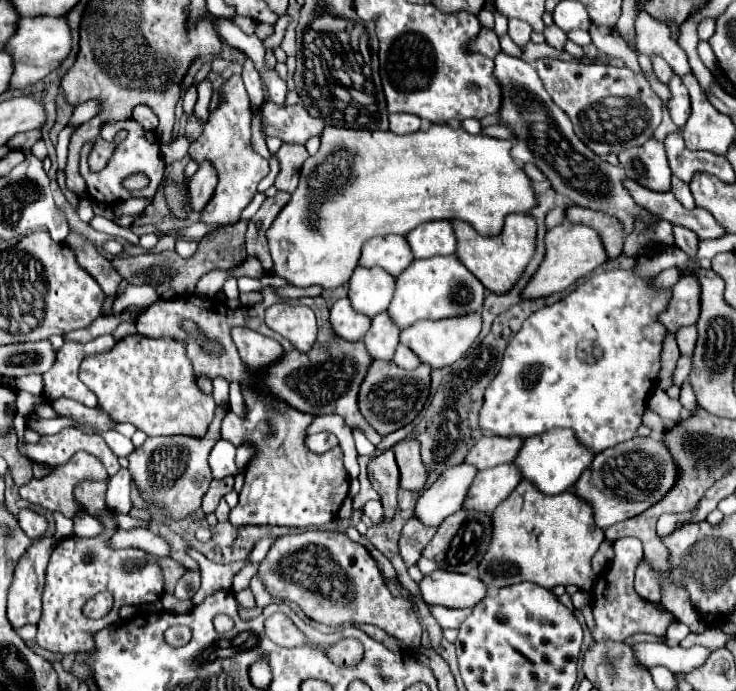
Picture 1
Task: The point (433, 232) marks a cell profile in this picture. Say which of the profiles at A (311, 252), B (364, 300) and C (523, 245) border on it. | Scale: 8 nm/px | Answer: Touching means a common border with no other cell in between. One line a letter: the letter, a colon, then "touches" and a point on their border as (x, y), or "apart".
A: touches (427, 222)
B: apart
C: touches (454, 235)

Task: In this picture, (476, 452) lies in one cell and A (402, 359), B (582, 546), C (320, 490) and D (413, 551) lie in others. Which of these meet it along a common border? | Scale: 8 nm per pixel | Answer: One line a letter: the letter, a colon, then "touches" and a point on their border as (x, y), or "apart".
A: apart
B: apart
C: apart
D: apart

